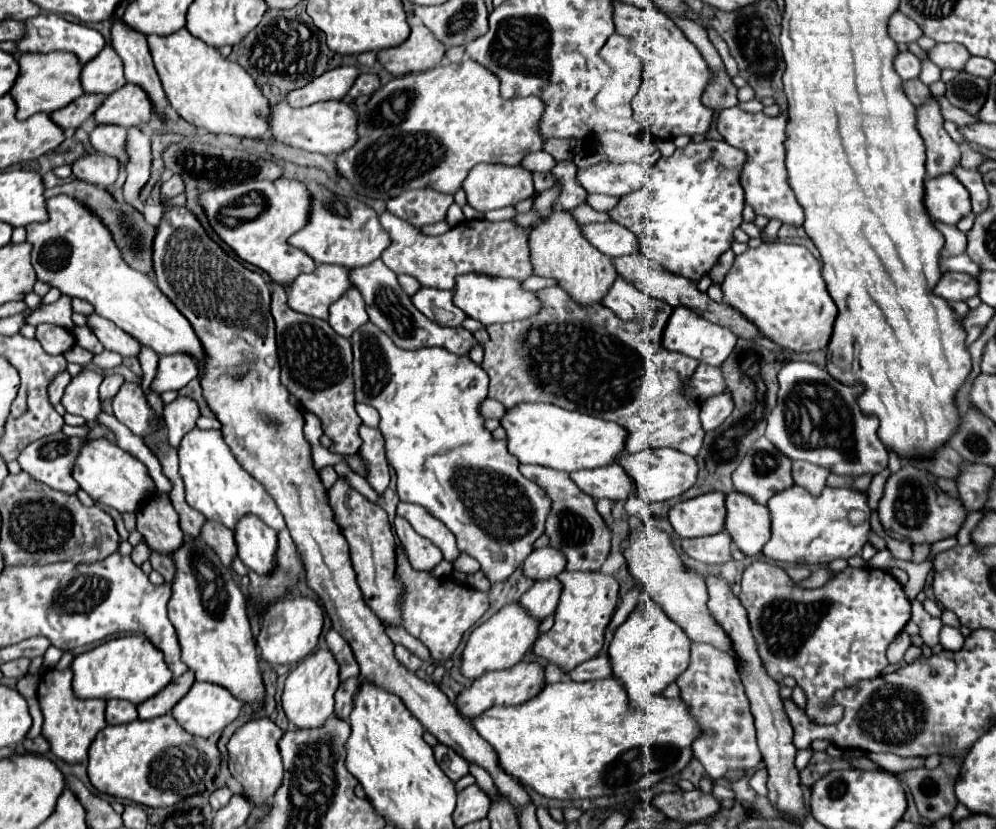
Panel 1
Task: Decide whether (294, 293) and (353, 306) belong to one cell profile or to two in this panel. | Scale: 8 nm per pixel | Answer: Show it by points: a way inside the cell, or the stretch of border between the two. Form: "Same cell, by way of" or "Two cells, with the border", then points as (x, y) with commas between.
Two cells, with the border (327, 320), (330, 307), (353, 287)

